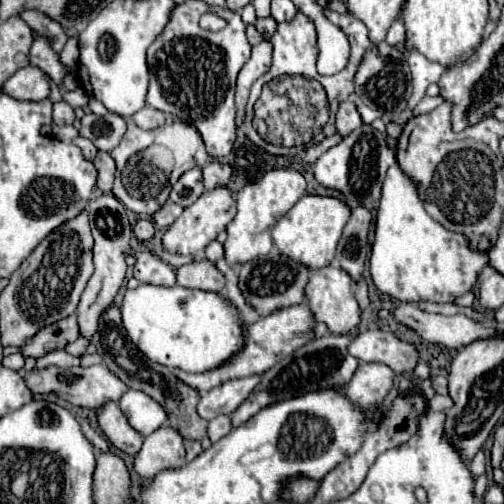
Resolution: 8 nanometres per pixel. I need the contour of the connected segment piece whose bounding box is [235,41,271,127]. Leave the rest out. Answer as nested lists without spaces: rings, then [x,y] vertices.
[[[261,41],[257,47],[253,47],[251,59],[243,65],[243,69],[239,71],[237,77],[237,89],[235,89],[235,105],[236,105],[236,124],[241,127],[245,117],[245,105],[247,105],[247,97],[249,97],[249,89],[251,85],[269,71],[271,67],[271,43],[269,41]]]

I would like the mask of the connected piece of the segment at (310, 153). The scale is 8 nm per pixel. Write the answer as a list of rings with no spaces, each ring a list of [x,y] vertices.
[[[335,133],[333,137],[325,137],[323,141],[319,141],[317,145],[311,145],[307,151],[305,151],[305,155],[303,155],[303,161],[307,161],[307,163],[313,163],[313,161],[317,161],[329,147],[333,147],[333,145],[337,145],[339,141],[341,141],[343,137],[339,135],[339,133]]]

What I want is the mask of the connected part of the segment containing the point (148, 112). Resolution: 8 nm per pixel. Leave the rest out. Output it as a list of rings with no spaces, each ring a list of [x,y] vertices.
[[[143,107],[141,111],[133,113],[131,117],[141,129],[155,129],[155,127],[161,127],[165,123],[165,115],[153,107]]]

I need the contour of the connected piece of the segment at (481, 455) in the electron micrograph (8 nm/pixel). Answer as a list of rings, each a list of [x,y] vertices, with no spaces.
[[[481,449],[475,457],[473,457],[473,461],[471,461],[471,473],[473,473],[473,477],[479,477],[481,473],[485,473],[485,451]]]

